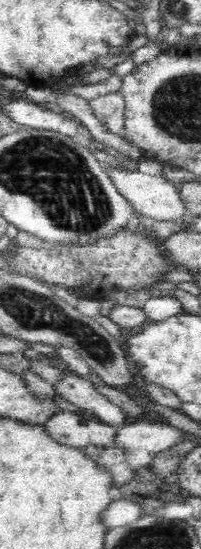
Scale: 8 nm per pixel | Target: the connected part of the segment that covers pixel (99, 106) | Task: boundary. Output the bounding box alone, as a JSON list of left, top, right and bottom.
[86,90,125,135]

